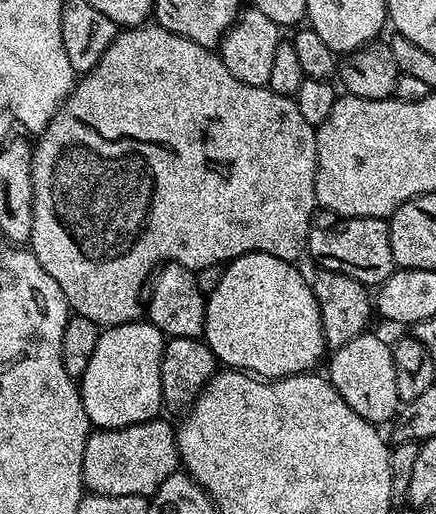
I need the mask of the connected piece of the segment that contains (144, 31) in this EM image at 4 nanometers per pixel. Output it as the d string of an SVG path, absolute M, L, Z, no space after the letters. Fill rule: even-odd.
M153 22L127 28L115 35L114 41L104 50L100 62L96 62L96 66L75 83L68 98L56 110L52 122L37 140L33 145L32 158L34 221L28 247L40 266L52 274L60 290L64 290L64 298L71 309L100 326L111 328L136 319L134 303L138 300L142 283L146 279L149 281L155 269L167 262L197 270L213 264L225 265L249 252L272 254L281 260L294 262L301 252L307 251L310 226L316 215L314 191L318 169L318 134L315 125L304 122L292 96L276 94L268 86L257 88L240 82L240 78L233 76L228 66L224 66L217 51L200 46L180 34L172 34Z

